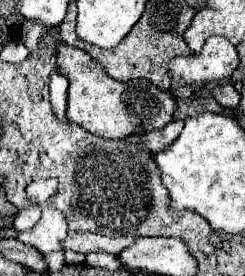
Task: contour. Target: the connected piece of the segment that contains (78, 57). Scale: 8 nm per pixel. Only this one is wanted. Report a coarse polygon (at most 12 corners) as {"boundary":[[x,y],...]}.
{"boundary":[[59,39],[67,119],[107,139],[165,127],[177,101],[147,79],[115,81]]}

